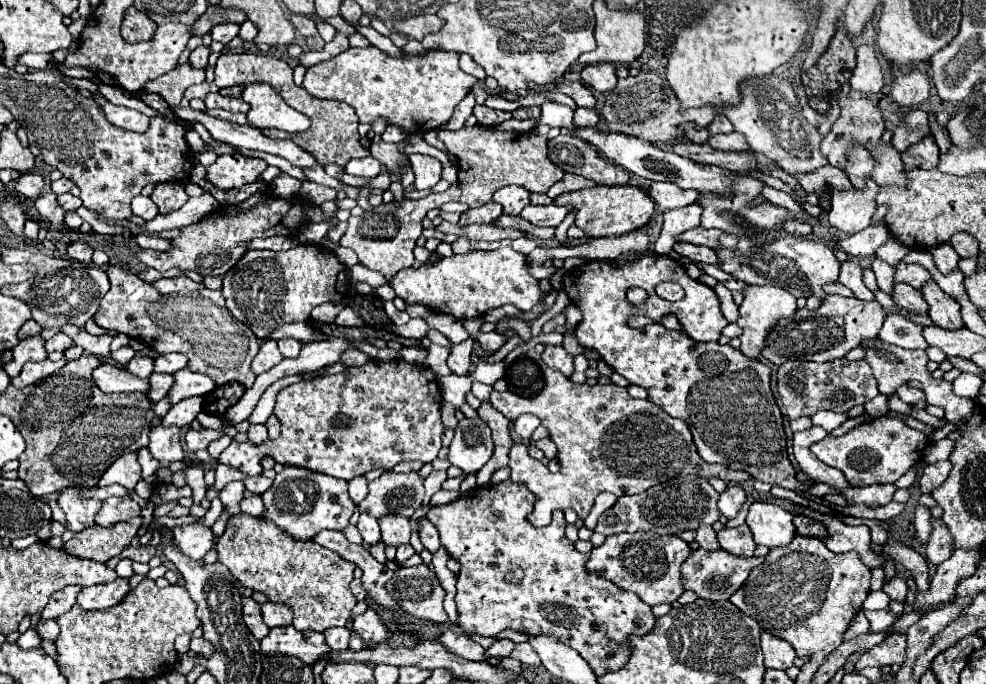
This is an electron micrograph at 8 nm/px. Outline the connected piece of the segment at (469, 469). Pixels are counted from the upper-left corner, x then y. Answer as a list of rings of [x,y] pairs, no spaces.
[[[463,418],[449,446],[449,460],[467,474],[479,472],[493,454],[491,430],[481,418]]]

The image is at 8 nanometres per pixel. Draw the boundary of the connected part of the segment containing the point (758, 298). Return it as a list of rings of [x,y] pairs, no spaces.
[[[747,286],[743,290],[743,302],[739,306],[741,318],[739,326],[743,328],[741,352],[749,358],[757,358],[763,350],[763,340],[767,332],[783,316],[795,312],[795,296],[779,286]]]

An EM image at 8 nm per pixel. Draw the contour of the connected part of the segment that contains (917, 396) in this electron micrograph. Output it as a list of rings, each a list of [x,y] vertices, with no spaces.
[[[901,384],[901,386],[897,388],[897,396],[899,396],[899,398],[901,398],[903,402],[911,404],[911,406],[919,404],[921,400],[925,400],[925,394],[923,394],[923,390],[917,390],[917,388],[911,388],[909,384]]]

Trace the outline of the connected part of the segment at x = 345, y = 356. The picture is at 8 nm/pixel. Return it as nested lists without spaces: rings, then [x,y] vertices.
[[[347,350],[347,352],[343,352],[341,354],[341,364],[345,364],[345,366],[361,366],[361,364],[365,364],[369,360],[369,356],[367,354],[363,354],[363,352],[359,352],[359,350]]]

